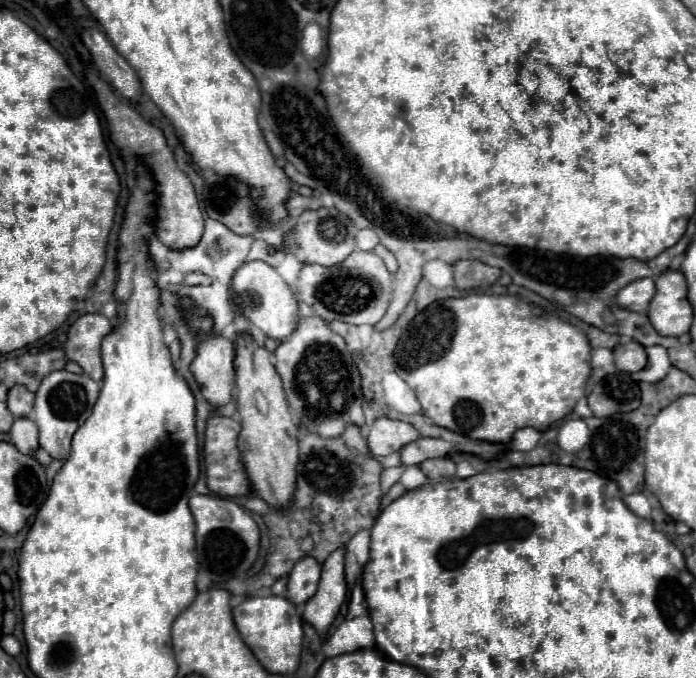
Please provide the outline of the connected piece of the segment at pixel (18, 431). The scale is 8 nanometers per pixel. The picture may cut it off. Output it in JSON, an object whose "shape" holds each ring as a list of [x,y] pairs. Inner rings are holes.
{"shape":[[[17,418],[9,436],[11,436],[13,446],[17,446],[17,450],[21,450],[23,454],[33,456],[37,452],[37,448],[39,448],[37,426],[29,418]]]}

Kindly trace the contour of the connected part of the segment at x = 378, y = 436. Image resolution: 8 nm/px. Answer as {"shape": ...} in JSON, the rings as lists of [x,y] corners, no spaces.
{"shape":[[[377,418],[371,426],[367,444],[373,456],[387,456],[393,452],[399,452],[403,446],[407,446],[409,442],[415,442],[419,436],[419,432],[407,424],[407,422],[399,422],[399,420],[389,420],[389,418]]]}

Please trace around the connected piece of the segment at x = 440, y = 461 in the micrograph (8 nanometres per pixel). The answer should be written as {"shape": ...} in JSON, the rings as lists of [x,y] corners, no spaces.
{"shape":[[[433,458],[433,460],[425,460],[419,464],[419,468],[423,470],[423,474],[433,480],[449,480],[455,476],[455,462],[451,458]]]}

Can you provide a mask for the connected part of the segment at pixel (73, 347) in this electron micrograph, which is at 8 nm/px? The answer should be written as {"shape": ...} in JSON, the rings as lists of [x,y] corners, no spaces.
{"shape":[[[83,314],[79,316],[69,332],[65,354],[69,360],[77,362],[87,376],[95,382],[103,380],[103,362],[101,362],[101,342],[111,334],[113,324],[101,314]]]}

